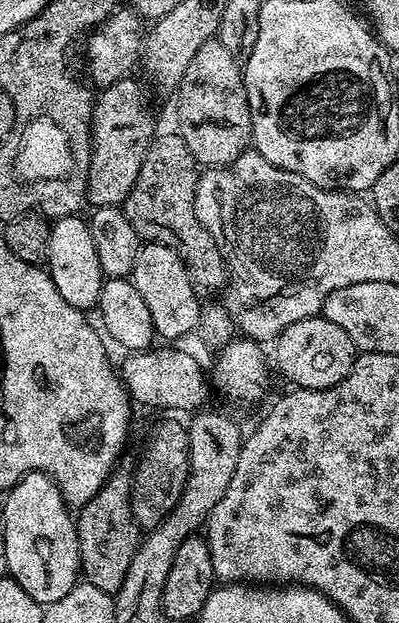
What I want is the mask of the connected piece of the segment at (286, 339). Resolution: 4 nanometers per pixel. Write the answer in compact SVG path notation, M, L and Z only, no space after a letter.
M324 317L299 319L275 338L277 365L287 380L299 389L326 389L339 383L353 369L355 350L347 331Z

